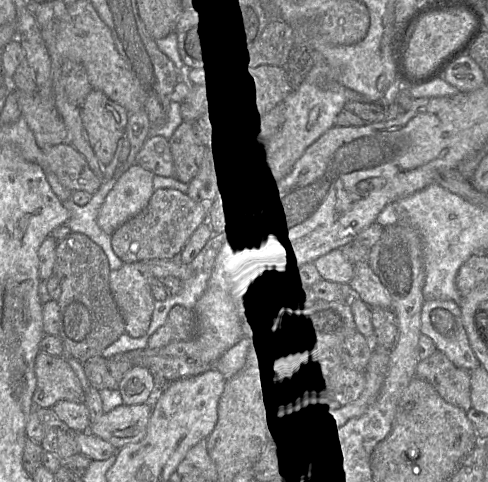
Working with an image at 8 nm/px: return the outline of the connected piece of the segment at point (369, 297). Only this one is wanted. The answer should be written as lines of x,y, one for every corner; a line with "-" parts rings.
367,262
353,265
353,277
348,283
352,293
370,308
391,307
391,297

